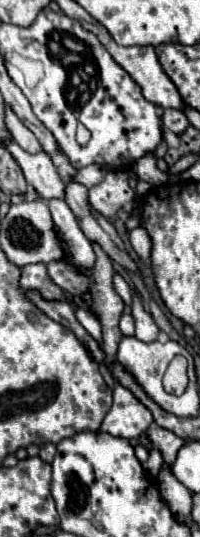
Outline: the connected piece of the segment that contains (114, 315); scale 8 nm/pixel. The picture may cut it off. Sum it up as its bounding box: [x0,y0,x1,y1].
[90,245,124,365]

